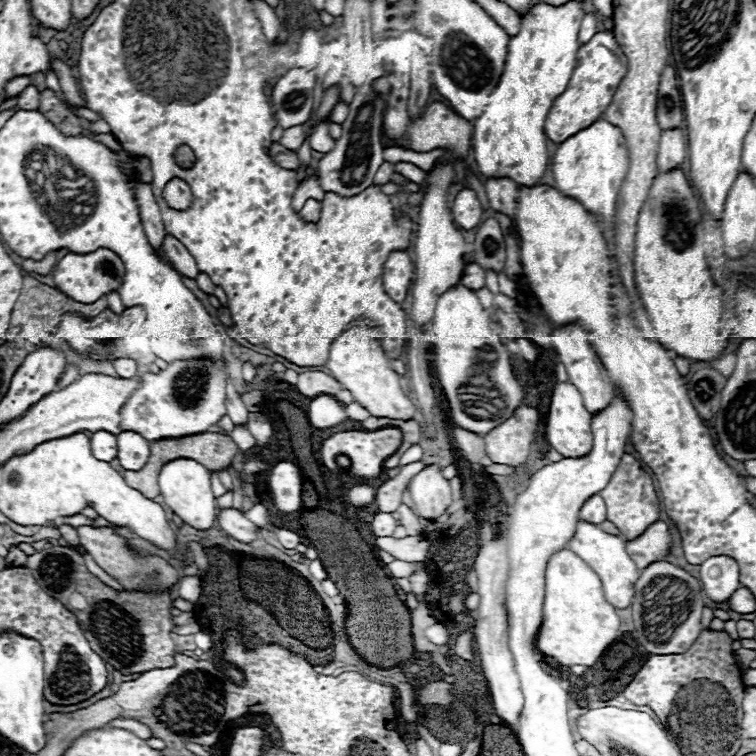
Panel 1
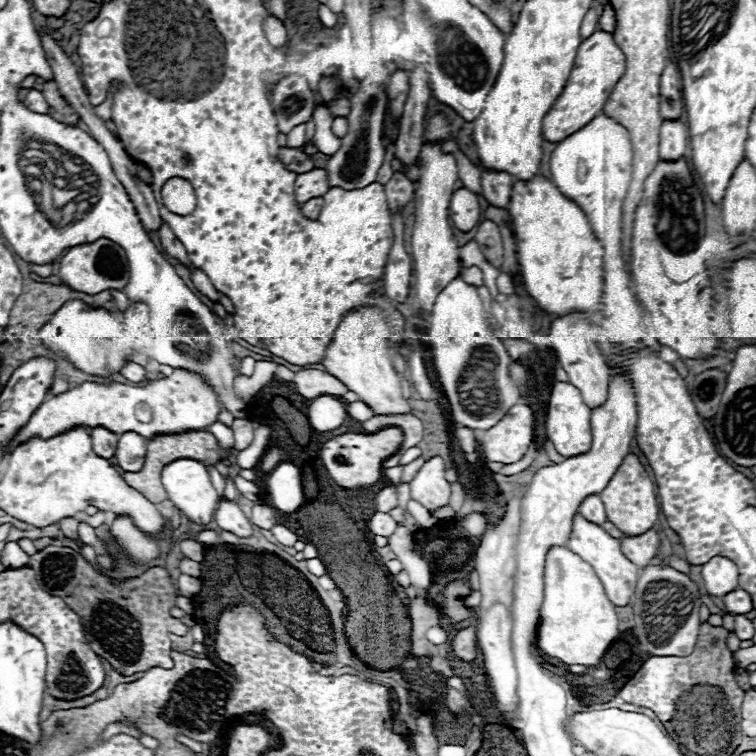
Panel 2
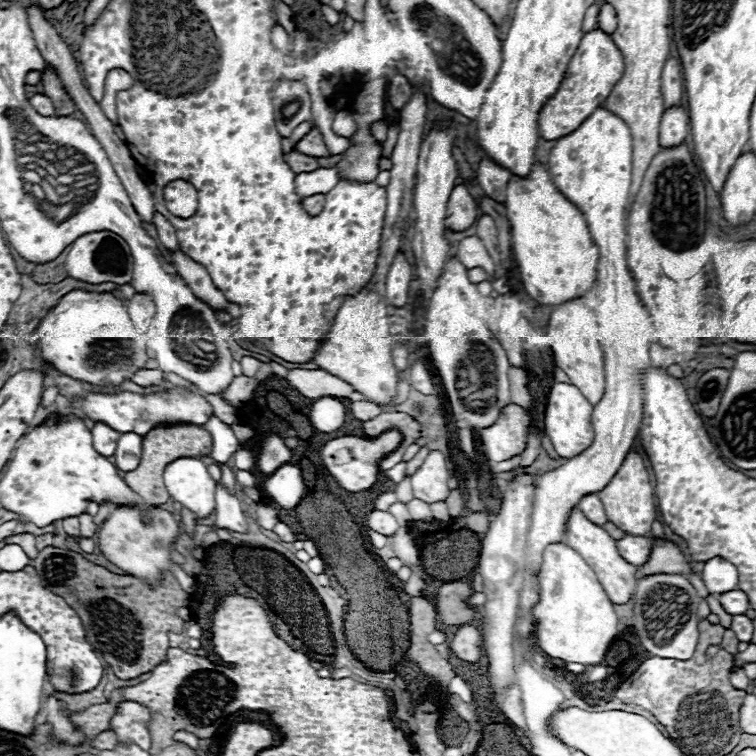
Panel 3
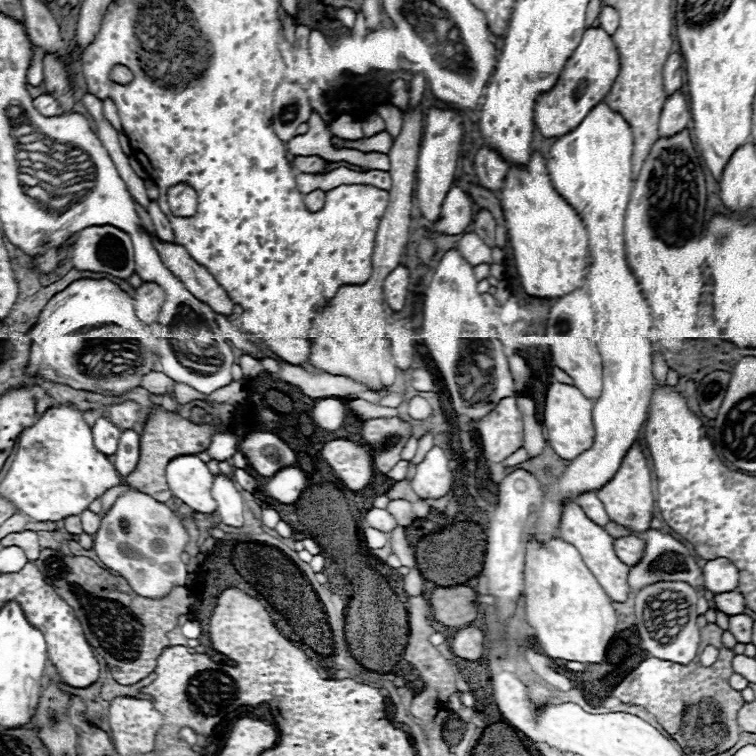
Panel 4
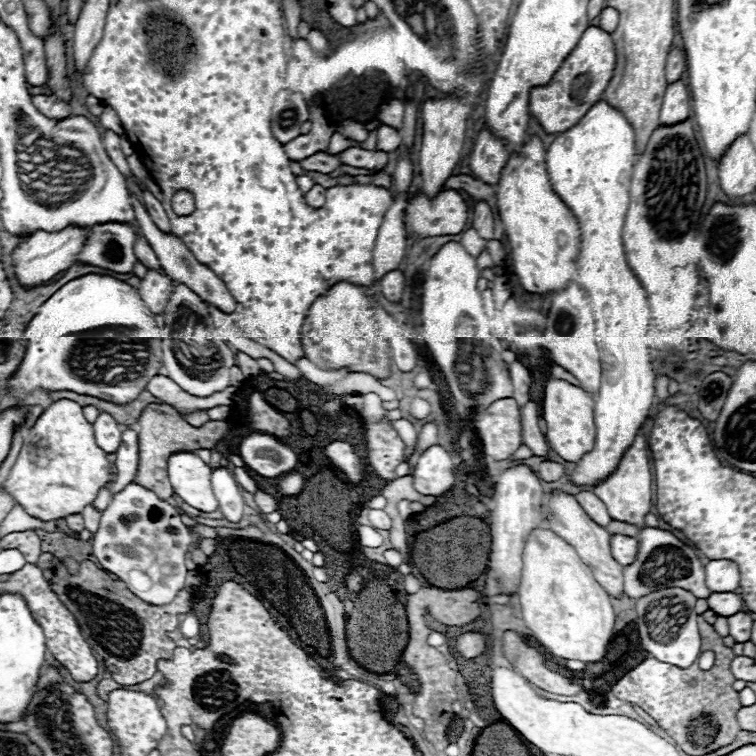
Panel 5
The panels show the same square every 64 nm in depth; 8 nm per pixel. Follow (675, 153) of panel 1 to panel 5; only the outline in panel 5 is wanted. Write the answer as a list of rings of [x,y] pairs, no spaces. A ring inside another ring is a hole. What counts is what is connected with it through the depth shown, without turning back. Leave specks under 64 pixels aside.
[[[678,80],[674,86],[666,88],[662,110],[660,110],[660,124],[672,126],[678,122],[688,120],[692,114],[690,108],[690,92],[682,80]]]

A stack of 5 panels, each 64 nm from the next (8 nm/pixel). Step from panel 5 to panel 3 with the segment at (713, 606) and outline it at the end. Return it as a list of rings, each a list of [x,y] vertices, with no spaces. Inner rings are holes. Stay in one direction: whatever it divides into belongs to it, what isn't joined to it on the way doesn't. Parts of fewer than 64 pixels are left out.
[[[730,590],[730,592],[726,592],[726,594],[720,594],[720,604],[722,604],[722,608],[724,608],[728,614],[732,614],[732,616],[744,614],[744,612],[750,608],[748,596],[746,596],[742,590]]]

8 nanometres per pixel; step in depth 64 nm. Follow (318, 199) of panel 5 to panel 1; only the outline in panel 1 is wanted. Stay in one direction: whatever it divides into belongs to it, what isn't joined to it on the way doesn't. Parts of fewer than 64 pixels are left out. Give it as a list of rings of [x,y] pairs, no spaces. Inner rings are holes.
[[[308,200],[306,204],[304,204],[304,208],[300,210],[300,218],[304,220],[304,222],[318,222],[320,220],[320,212],[322,212],[322,204],[318,202],[318,200]]]

